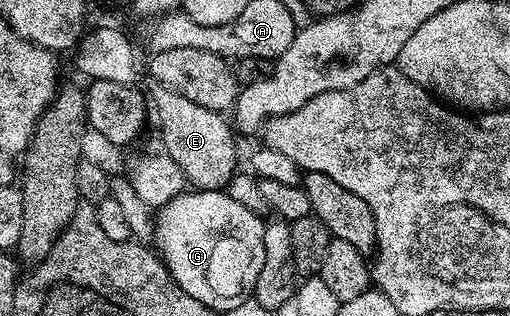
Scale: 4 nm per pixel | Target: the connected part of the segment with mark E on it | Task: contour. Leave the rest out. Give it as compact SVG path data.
M157 86L157 87L154 87L154 89L155 90L153 92L153 96L151 92L151 104L152 104L152 107L153 107L153 104L155 107L157 107L157 124L159 127L161 127L162 146L160 147L163 149L163 152L166 155L173 158L175 162L179 164L179 169L181 169L181 171L185 175L186 181L188 181L188 183L192 185L194 189L200 190L202 192L220 192L222 190L228 189L229 182L230 180L233 179L235 173L238 171L238 168L237 168L237 144L235 141L233 141L234 129L231 127L231 124L230 124L231 129L229 129L229 124L227 121L225 121L226 117L222 115L222 113L220 112L212 112L211 110L207 110L203 106L197 105L196 102L190 102L189 99L183 98L179 94L175 94L174 92L172 92L171 90L167 90L166 88Z

